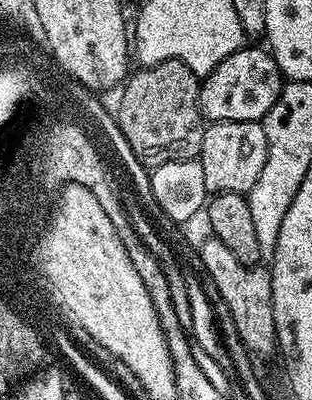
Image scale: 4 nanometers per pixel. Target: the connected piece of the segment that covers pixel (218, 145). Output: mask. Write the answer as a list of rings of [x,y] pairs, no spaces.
[[[222,121],[209,122],[204,128],[202,145],[198,156],[202,173],[206,177],[206,189],[209,193],[238,193],[247,196],[248,190],[258,181],[262,165],[266,165],[268,142],[263,126],[259,122]]]

